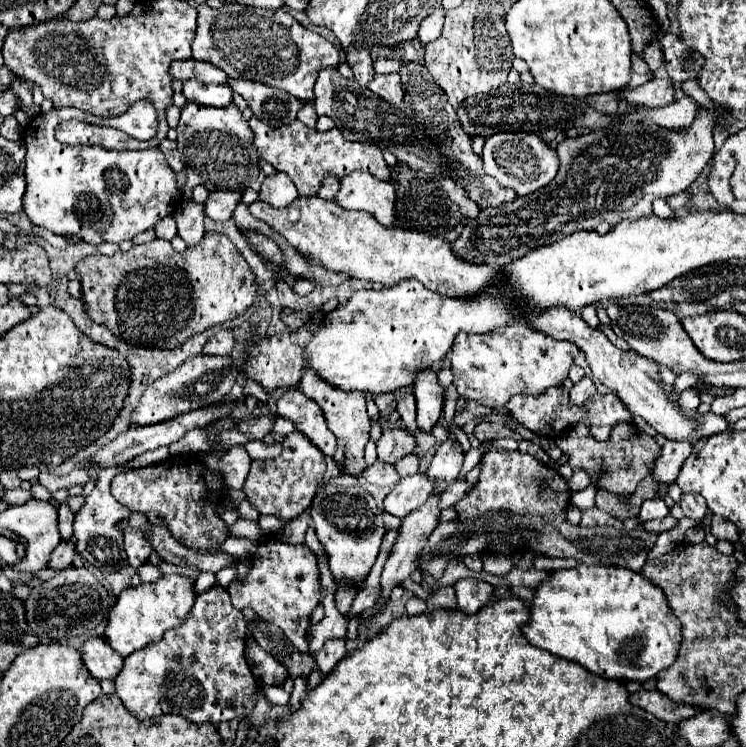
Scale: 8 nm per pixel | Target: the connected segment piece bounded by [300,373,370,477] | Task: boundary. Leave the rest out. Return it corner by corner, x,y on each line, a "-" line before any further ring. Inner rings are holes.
304,373
302,375
302,385
300,385
300,391
310,397
312,401
316,401
326,417
326,423
328,423
328,429
336,435
336,441
338,441
338,447
336,447
336,453
332,455
336,467
342,471
342,473
348,473
348,475
354,475
358,477
362,473
362,469
366,469
366,463
364,463
364,447
368,443
368,433
370,433
370,417
366,413
366,401
364,401
364,395
362,393
344,393
340,389
334,389
332,385
324,383
322,379
318,379
314,373

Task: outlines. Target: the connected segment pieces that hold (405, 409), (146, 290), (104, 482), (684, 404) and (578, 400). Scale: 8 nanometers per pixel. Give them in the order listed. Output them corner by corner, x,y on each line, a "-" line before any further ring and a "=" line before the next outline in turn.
414,395
402,397
398,401
398,405
396,405
396,411
400,413
400,417
402,417
402,421
404,421
404,425
406,425
406,429
410,433
418,433
420,431
418,425
416,425
416,401
414,401
=
206,233
198,245
186,249
184,253
176,253
170,241
164,239
136,245
128,253
116,251
112,257
96,253
76,263
76,275
82,283
82,301
86,305
88,317
94,323
106,325
118,339
146,349
174,349
186,339
242,315
252,305
258,287
248,263
222,233
=
122,465
110,467
110,469
88,469
90,475
98,477
98,483
92,489
92,493
86,497
86,503
82,505
82,509
74,513
74,537
72,539
76,543
76,553
80,557
84,557
90,565
98,567
102,573
120,571
122,567
128,567
126,553
122,549
120,523
124,519
128,519
132,513
130,513
130,509
118,505
118,501
114,501
114,497
110,495
110,481
114,479
114,475
118,475
122,471
126,471
=
686,389
686,391
680,393
678,403
680,403
680,407
682,407
684,411
686,411
686,409
694,411
694,409
700,405
700,395
698,395
698,391
694,391
694,389
=
582,377
578,383
574,383
574,387
570,389
570,401
576,405
582,405
592,393
596,391
596,385
592,379

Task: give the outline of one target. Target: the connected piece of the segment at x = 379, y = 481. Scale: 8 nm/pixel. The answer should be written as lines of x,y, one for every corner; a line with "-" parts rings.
376,461
372,467
368,467
362,477
378,487
394,487
400,481
400,475
396,473
394,465
386,465
382,461

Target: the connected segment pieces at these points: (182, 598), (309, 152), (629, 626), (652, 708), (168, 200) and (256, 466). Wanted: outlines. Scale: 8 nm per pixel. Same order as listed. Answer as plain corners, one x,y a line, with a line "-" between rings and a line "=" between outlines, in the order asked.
164,575
156,583
142,583
138,587
128,587
120,593
116,605
108,613
108,625
104,631
104,641
122,657
156,643
168,629
174,629
182,623
186,613
194,605
194,581
180,575
=
258,117
250,119
250,127
256,135
254,145
260,153
260,157
264,161
268,161
270,165
274,165
276,171
284,171
296,185
298,193
304,197
312,197
318,193
322,177
334,175
340,179
356,169
372,173
382,181
390,181
390,169
386,167
386,163
382,159
382,149
378,149
378,145
370,145
370,143
346,141
336,127
330,131
324,131
324,133
310,129
300,121
292,121
290,125
284,125
284,127
270,127
270,125
262,123
=
576,565
574,569
558,569
548,573
548,577
534,591
530,619
522,625
524,637
534,643
534,647
578,663
598,677
644,683
656,677
662,669
670,667
678,655
682,643
680,621
666,605
662,589
640,577
636,571
608,565
=
656,689
654,691
630,693
630,701
632,701
632,705
638,705
640,709
646,709
648,713
652,713
654,717
658,717
660,721
666,721
666,723
678,723
678,721
694,717
698,713
690,705
674,703
672,699
668,699
666,695
662,695
=
52,109
48,113
40,113
38,117
34,117
26,127
24,127
24,133
22,133
22,141
26,143
26,193
24,193
24,213
28,215
28,219
38,225
38,227
46,227
50,229
52,233
56,235
76,235
80,237
82,241
90,243
90,245
100,245
104,241
112,241
112,243
120,243
120,241
126,241
126,239
132,239
136,237
138,233
146,231
146,229
152,229
162,217
166,215
172,215
176,211
176,205
180,203
180,189
176,185
176,175
174,171
168,167
162,151
158,147
152,147
152,149
146,149
146,151
106,151
102,147
68,147
68,145
62,145
56,137
54,137
54,129
58,125
58,117
54,111
60,111
60,109
=
294,431
282,441
282,453
278,457
252,461
252,469
246,477
242,491
248,503
260,515
274,515
280,521
290,523
312,503
312,497
316,493
318,483
322,481
324,471
326,471
324,455
302,433

